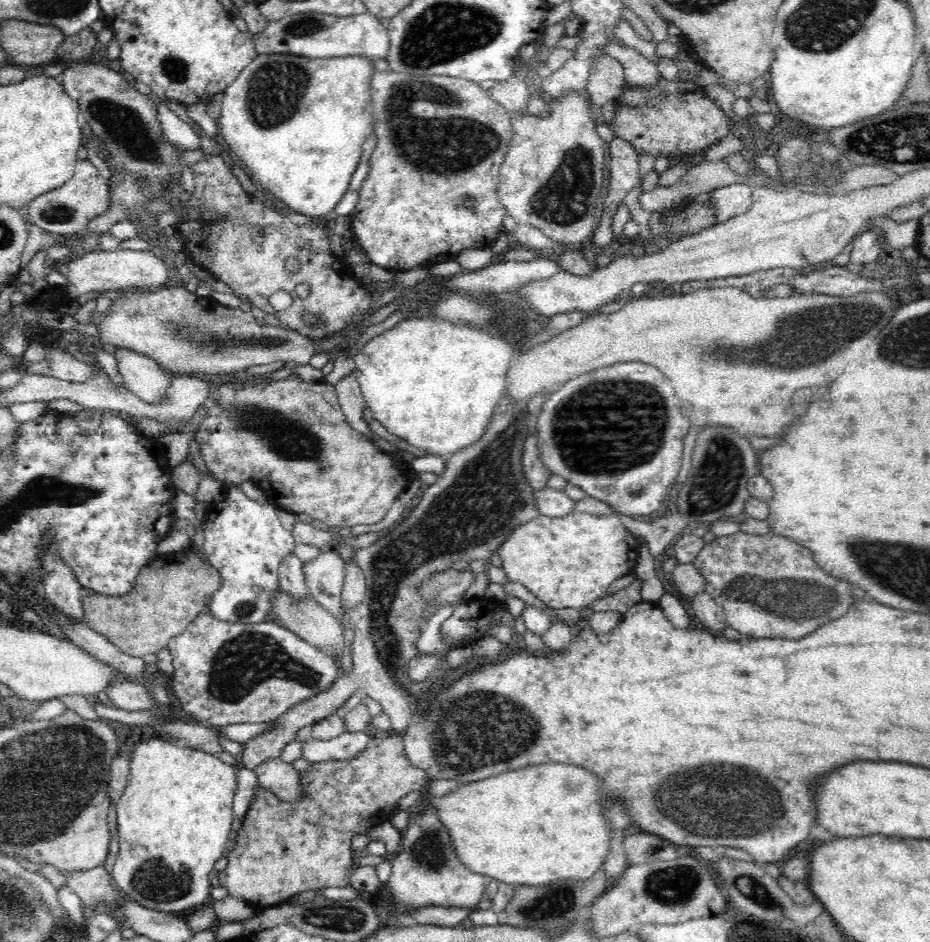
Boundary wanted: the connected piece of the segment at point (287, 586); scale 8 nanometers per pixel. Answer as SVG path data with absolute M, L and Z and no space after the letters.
M288 554L280 562L279 588L289 594L295 600L302 600L306 596L311 596L306 587L306 577L304 577L303 562L294 554Z

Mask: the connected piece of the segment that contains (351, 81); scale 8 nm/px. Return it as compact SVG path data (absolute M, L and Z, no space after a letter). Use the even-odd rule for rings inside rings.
M292 54L258 55L223 93L221 114L218 118L220 134L232 149L232 152L244 162L244 166L248 166L250 174L254 176L254 180L258 180L262 184L262 188L270 190L278 200L282 200L294 212L300 212L300 214L306 214L306 216L320 216L320 218L324 214L326 218L331 219L336 204L342 200L342 196L346 194L348 186L350 186L352 174L354 174L354 170L358 166L358 160L360 160L360 154L362 154L362 144L366 142L368 136L372 136L375 120L370 104L370 82L374 71L373 62L362 55L339 58L307 58L293 56Z

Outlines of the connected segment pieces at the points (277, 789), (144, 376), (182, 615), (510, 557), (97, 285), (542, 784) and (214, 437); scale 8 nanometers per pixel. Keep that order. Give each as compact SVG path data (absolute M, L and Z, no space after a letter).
M267 760L254 772L258 776L259 786L278 796L278 799L299 802L305 798L301 775L284 760Z
M112 349L112 352L123 376L124 386L150 405L162 403L174 375L149 356L128 349Z
M190 545L188 550L159 555L149 562L140 570L128 594L111 597L85 593L83 618L93 631L104 635L130 656L157 654L171 638L182 634L202 609L207 608L204 600L212 597L220 587L220 573Z
M572 510L564 516L540 515L521 524L498 548L505 575L510 582L523 584L538 600L552 608L577 608L587 610L598 598L608 595L608 586L622 576L633 573L638 562L640 544L615 514L588 514Z
M116 248L113 251L88 251L77 257L70 262L56 265L54 269L68 279L68 286L64 292L70 300L75 300L81 294L89 292L156 291L166 287L166 282L168 282L168 268L166 268L165 262L156 258L151 250Z
M542 764L463 784L443 797L429 793L428 799L448 829L456 854L471 872L507 885L546 886L558 880L593 878L608 860L613 830L602 813L606 801L600 790L600 777L582 766Z
M293 371L285 379L255 380L245 387L240 387L241 378L238 384L208 381L210 383L215 390L200 406L207 408L207 417L198 425L194 443L210 475L226 487L251 480L280 508L297 515L308 514L333 529L382 522L394 500L412 482L407 457L382 451L354 430L346 422L334 385L324 380L302 381Z

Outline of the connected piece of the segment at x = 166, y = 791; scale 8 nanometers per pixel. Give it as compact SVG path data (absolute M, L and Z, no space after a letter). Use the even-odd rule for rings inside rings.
M159 739L150 740L138 744L138 748L132 754L132 766L130 766L130 778L128 786L122 793L122 798L117 804L117 831L119 834L119 852L115 858L111 877L117 886L129 900L133 900L148 909L158 910L164 913L180 912L188 910L192 906L199 908L202 902L210 896L211 881L210 877L214 872L214 864L224 856L224 849L228 844L228 838L232 834L232 824L234 824L233 798L238 784L238 776L234 766L229 766L218 759L216 755L200 750L192 749L182 743L162 741Z

